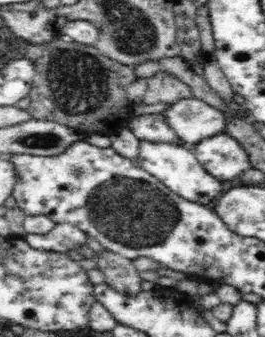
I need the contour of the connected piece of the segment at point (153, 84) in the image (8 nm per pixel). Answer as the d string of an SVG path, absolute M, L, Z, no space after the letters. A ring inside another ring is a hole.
M160 72L147 78L147 89L143 103L144 105L157 103L172 105L187 98L193 98L193 95L190 87L179 81L177 77Z

